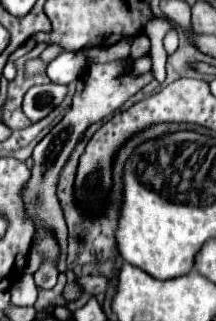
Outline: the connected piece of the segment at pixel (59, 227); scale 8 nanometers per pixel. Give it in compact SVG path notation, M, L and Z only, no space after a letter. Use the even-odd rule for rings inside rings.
M53 60L47 66L47 76L51 78L51 82L59 82L59 84L69 84L75 82L77 78L77 94L73 96L71 102L71 110L63 116L63 120L59 124L53 126L53 130L35 146L33 150L33 160L35 166L31 170L31 180L25 188L25 202L27 202L27 212L31 210L31 216L35 218L35 226L45 224L53 230L53 234L57 236L59 244L61 244L61 258L59 258L59 272L65 272L67 283L63 293L66 303L77 300L83 294L81 287L76 282L76 276L73 271L68 270L65 266L65 254L67 254L67 226L63 220L63 212L61 206L57 202L55 196L55 188L57 188L57 180L59 180L59 172L63 168L63 164L67 162L67 158L71 156L75 144L79 142L81 134L97 120L103 120L107 116L111 116L115 110L119 110L125 100L129 96L133 96L139 88L143 88L153 74L147 72L135 80L127 78L129 76L129 68L121 66L119 62L109 62L109 64L97 64L97 66L89 66L85 72L85 60ZM81 74L81 76L79 76Z

